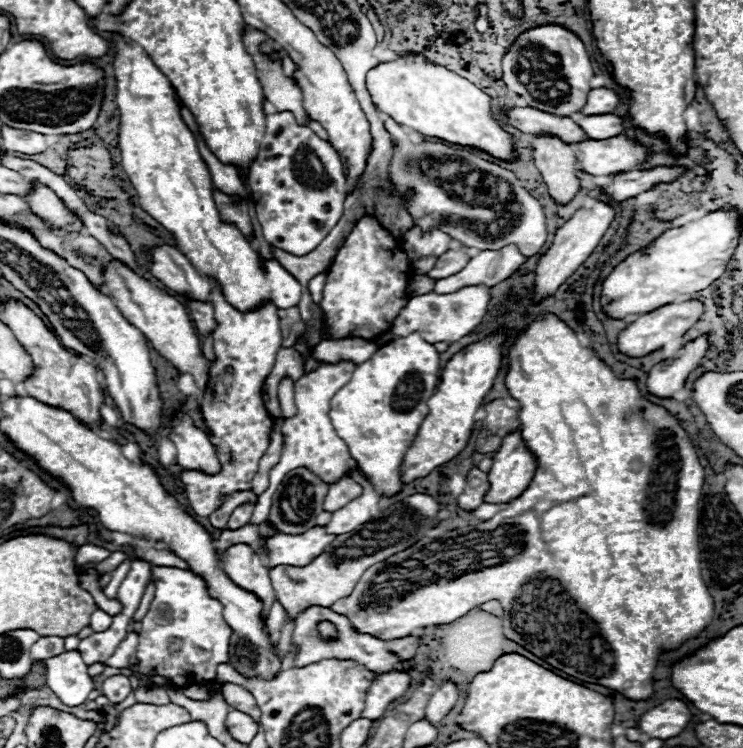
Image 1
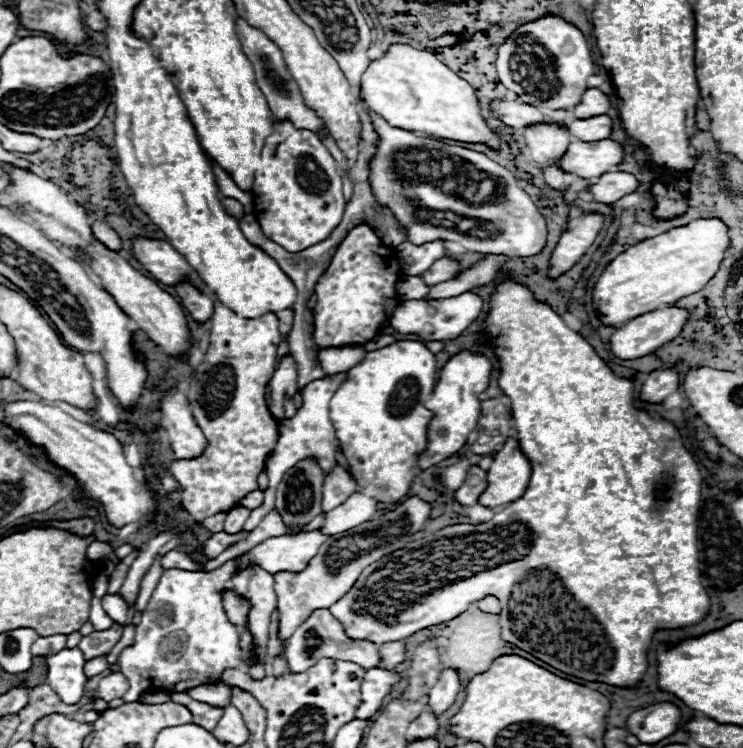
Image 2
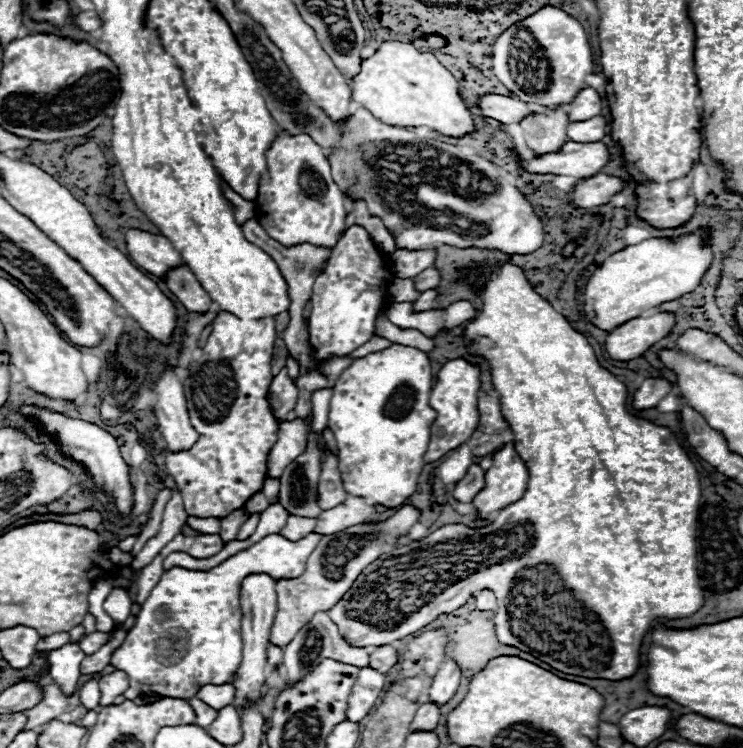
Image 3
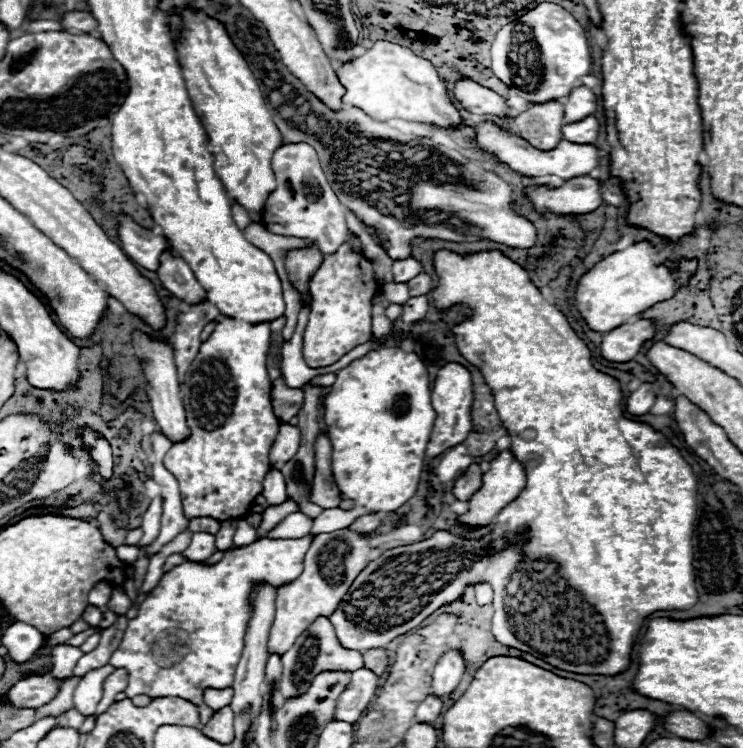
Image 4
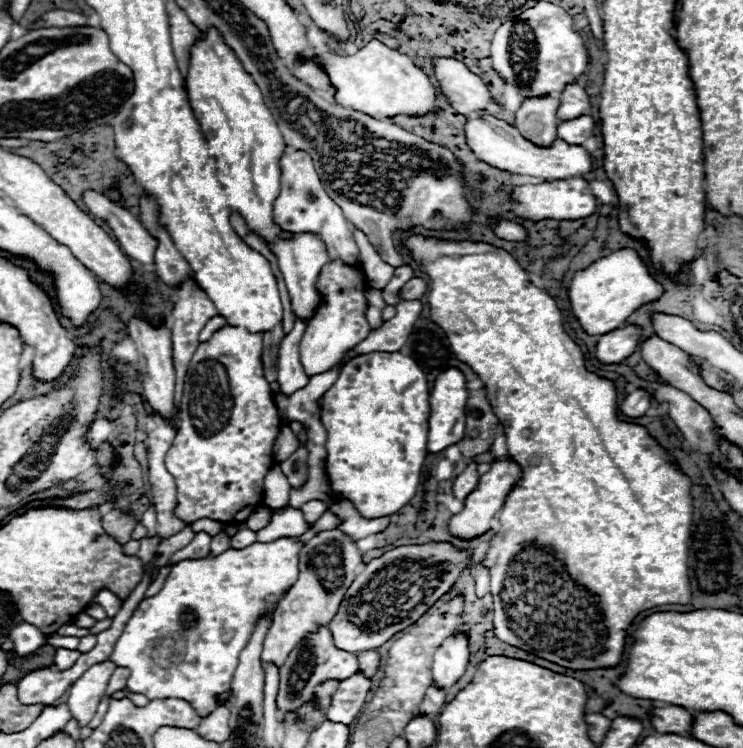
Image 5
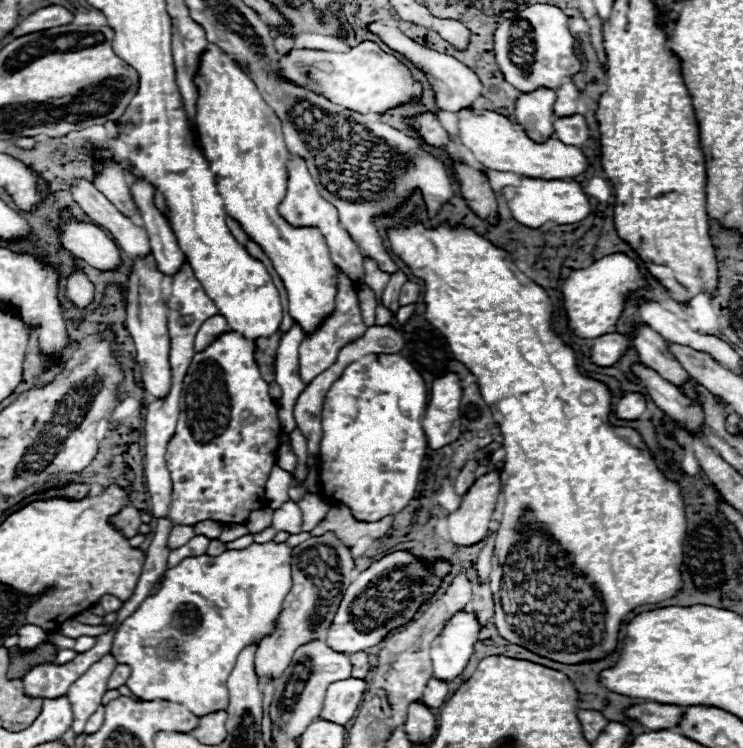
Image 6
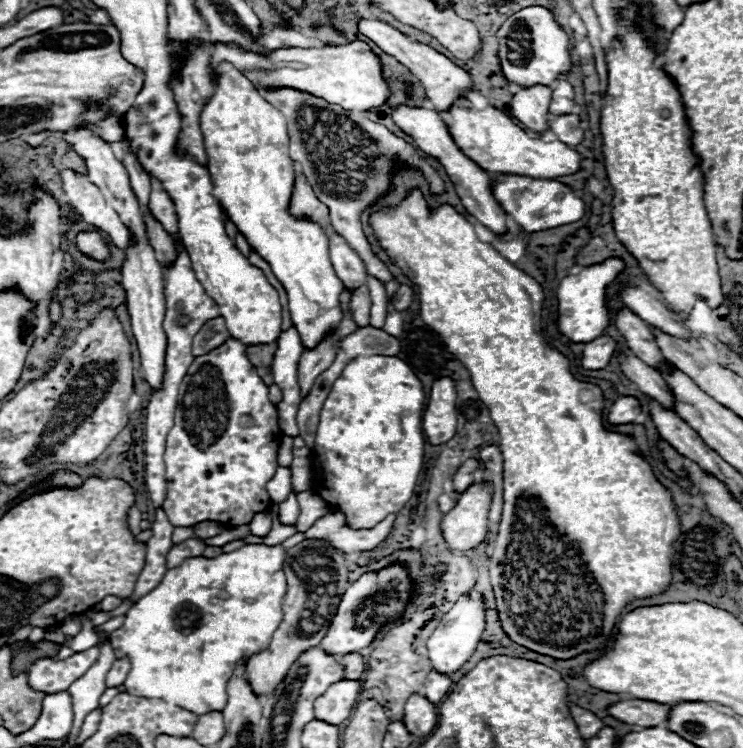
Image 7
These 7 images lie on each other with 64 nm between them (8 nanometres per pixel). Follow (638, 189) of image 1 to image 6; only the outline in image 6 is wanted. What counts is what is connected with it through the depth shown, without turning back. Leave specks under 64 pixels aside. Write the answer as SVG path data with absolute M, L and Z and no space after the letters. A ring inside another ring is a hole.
M524 178L520 186L506 186L502 188L502 196L512 212L512 218L518 220L524 226L530 228L540 228L546 222L556 222L556 224L574 224L584 220L590 212L590 198L584 192L582 184L576 180L534 180L534 178Z

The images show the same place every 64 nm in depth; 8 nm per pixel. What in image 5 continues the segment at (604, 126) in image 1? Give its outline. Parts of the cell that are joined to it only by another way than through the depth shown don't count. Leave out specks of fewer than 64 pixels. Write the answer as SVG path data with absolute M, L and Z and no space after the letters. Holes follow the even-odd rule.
M580 116L576 120L564 120L558 124L558 138L568 144L584 144L594 130L594 120L590 116Z

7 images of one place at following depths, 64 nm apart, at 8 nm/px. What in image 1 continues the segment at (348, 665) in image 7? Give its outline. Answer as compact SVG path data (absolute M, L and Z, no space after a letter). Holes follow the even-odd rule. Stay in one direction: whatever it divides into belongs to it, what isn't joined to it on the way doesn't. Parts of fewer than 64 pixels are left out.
M406 636L406 638L398 638L398 640L390 640L388 642L388 648L394 654L398 654L400 658L404 658L404 660L416 656L418 646L420 646L420 638L418 636Z

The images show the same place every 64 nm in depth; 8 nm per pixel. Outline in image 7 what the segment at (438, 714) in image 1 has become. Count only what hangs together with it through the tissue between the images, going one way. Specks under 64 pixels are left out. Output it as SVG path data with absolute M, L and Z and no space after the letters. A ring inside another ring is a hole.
M468 596L460 598L454 604L454 608L444 614L440 626L428 638L428 656L430 656L434 670L440 672L440 674L448 674L448 676L458 672L470 660L470 656L474 654L474 650L480 642L480 636L484 632L484 626L486 626L486 620L484 620L482 602L480 600L474 602Z

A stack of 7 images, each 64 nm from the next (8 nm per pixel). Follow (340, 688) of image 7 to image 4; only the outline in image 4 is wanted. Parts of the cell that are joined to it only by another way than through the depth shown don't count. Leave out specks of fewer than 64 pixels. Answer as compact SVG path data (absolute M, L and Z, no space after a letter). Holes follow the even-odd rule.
M360 668L352 674L352 682L348 684L346 692L338 698L338 712L336 720L346 720L350 724L358 722L362 712L372 702L378 690L378 676L368 668Z

